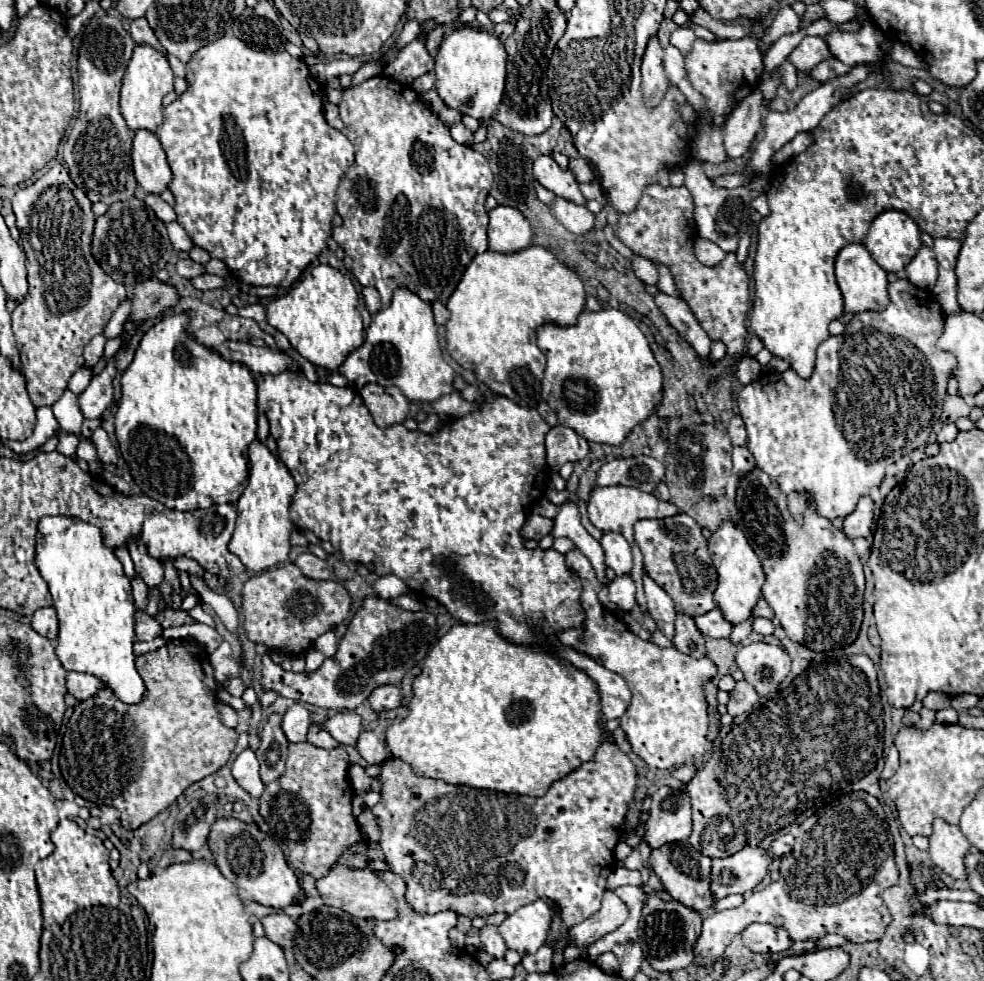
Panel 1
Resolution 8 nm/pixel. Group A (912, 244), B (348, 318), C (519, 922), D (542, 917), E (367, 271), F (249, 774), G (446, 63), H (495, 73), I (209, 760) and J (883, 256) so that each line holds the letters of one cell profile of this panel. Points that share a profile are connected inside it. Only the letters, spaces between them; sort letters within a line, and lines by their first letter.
A J
B
C D
E
F
G H
I

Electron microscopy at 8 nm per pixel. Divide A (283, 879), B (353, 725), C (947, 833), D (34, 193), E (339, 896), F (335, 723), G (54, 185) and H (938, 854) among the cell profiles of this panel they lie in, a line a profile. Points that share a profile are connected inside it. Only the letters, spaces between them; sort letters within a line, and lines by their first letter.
A
B F
C H
D G
E

